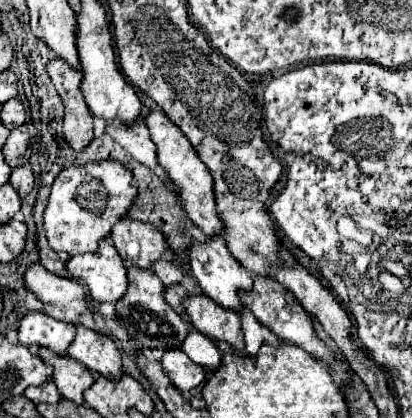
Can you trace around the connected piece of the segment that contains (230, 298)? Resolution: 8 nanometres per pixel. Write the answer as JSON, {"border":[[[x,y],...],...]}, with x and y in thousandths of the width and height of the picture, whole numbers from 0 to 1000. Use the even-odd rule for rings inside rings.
{"border":[[[544,565],[510,569],[505,584],[471,579],[471,589],[461,598],[461,641],[466,641],[466,656],[476,660],[485,689],[495,694],[495,703],[510,718],[519,718],[529,732],[539,732],[549,742],[563,742],[563,746],[583,746],[592,737],[583,713],[578,713],[578,694],[592,694],[592,699],[612,694],[617,660],[602,656],[597,641],[558,608]]]}

